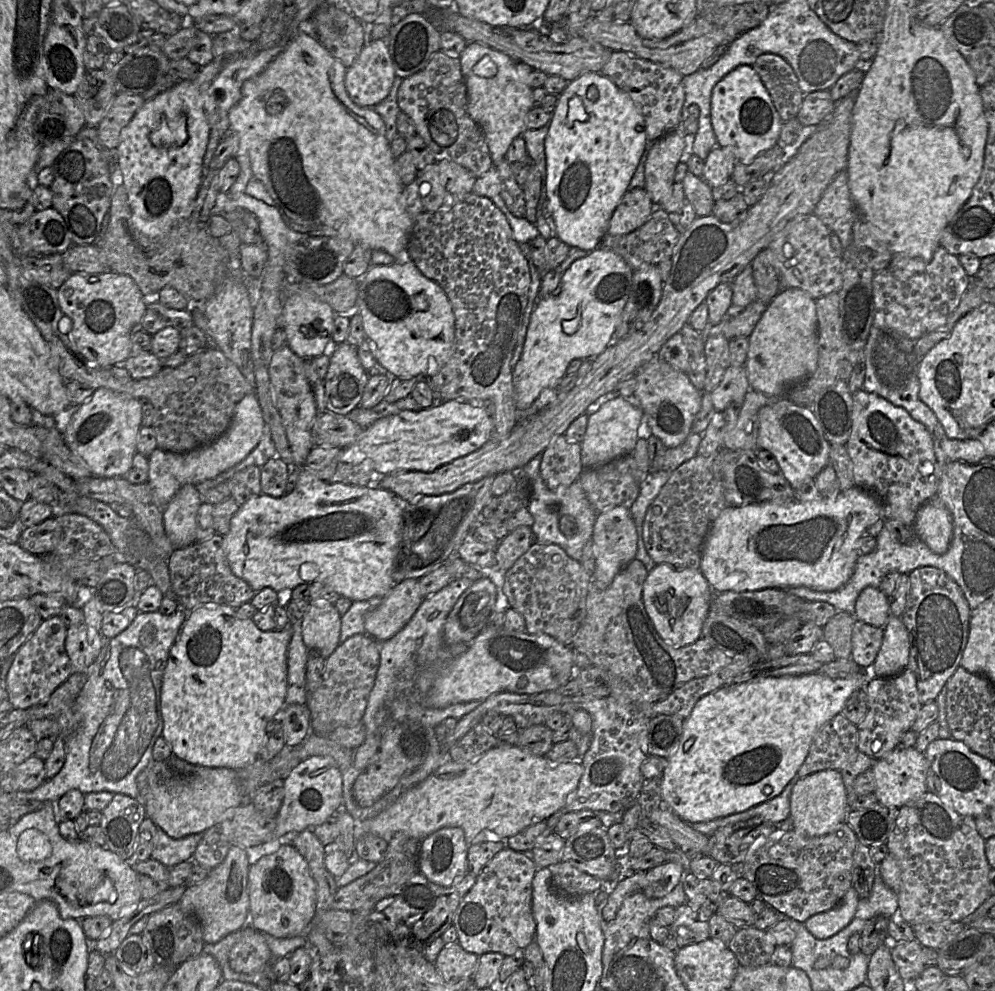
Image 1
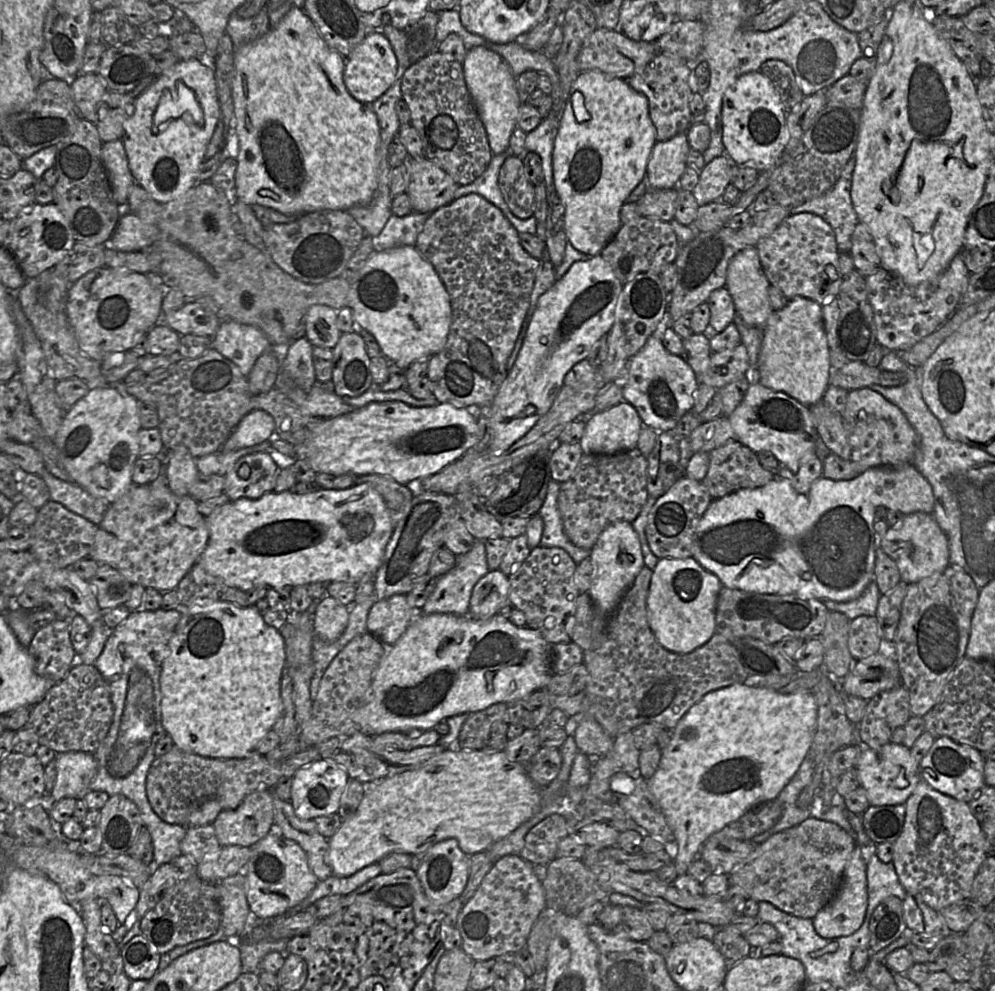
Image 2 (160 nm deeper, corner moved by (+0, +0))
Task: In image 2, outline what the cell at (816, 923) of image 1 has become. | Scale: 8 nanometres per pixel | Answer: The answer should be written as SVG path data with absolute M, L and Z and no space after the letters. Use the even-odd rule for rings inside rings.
M857 845L843 873L841 887L835 898L813 918L813 926L819 936L837 939L855 933L862 925L868 904L867 867L860 845Z

